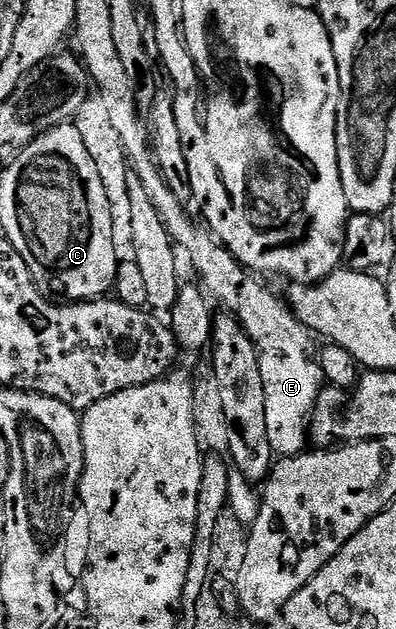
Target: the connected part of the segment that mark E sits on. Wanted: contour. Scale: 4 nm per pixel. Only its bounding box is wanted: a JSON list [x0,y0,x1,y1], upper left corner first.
[259,352,325,458]

